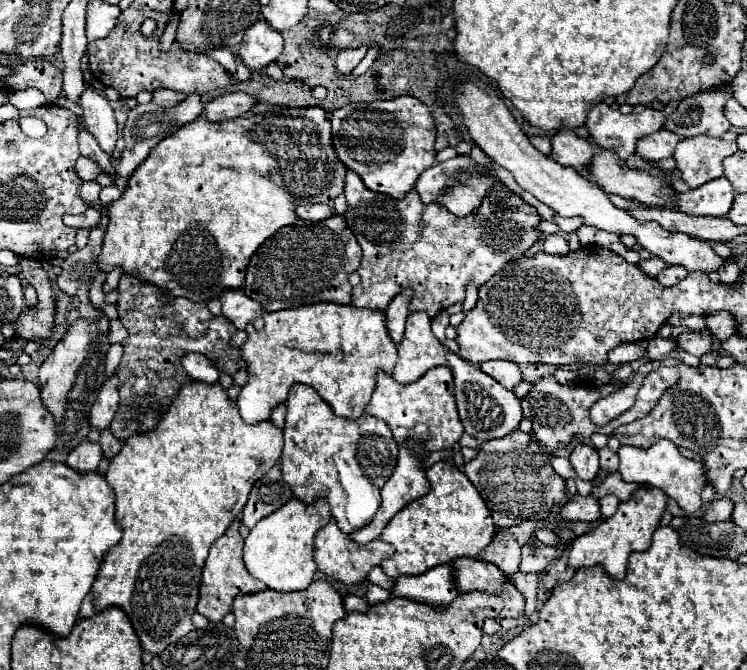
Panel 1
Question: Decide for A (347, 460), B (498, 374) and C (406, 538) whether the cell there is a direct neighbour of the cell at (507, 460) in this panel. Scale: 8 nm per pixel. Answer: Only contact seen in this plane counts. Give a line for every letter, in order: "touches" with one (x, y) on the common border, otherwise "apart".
A: apart
B: apart
C: touches (480, 496)

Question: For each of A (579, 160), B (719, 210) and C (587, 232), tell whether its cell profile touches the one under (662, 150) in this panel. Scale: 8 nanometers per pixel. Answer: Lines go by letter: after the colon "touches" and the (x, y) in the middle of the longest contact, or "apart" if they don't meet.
A: apart
B: apart
C: apart

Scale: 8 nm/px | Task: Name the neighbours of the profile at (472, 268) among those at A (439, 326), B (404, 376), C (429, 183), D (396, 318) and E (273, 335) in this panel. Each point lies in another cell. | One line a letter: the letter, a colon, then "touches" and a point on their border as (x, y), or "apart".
A: touches (439, 312)
B: touches (422, 311)
C: touches (448, 209)
D: touches (397, 294)
E: touches (366, 308)

